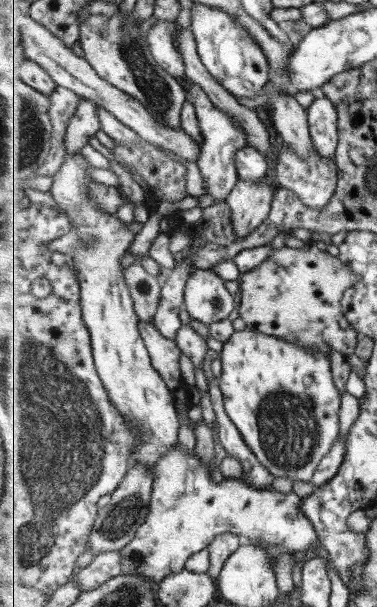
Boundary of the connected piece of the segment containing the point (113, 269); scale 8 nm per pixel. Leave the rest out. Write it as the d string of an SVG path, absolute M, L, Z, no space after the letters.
M68 154L62 168L53 175L50 194L55 203L67 213L72 229L52 246L55 251L67 257L67 264L79 271L77 276L80 281L82 312L90 329L99 378L119 411L143 432L141 443L137 445L131 461L143 464L155 473L163 456L167 456L167 452L171 452L175 444L180 443L181 423L174 394L155 369L142 330L139 329L141 319L126 280L126 268L123 267L123 257L130 253L131 243L135 242L138 233L117 215L94 205L87 194L89 185L95 183L95 179L89 175L89 167L91 165L85 155Z

